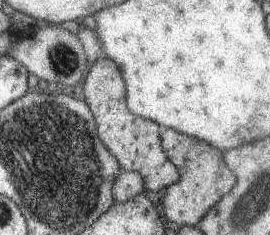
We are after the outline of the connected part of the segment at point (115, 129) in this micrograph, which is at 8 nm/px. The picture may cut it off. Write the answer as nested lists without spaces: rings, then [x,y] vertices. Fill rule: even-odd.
[[[101,57],[96,60],[86,72],[83,83],[83,97],[85,103],[89,103],[89,111],[93,111],[93,119],[97,119],[97,135],[101,135],[101,143],[109,147],[109,153],[116,157],[117,164],[122,172],[134,172],[141,177],[143,190],[157,192],[167,188],[180,179],[179,171],[169,161],[160,143],[160,135],[163,128],[154,122],[133,116],[127,107],[127,89],[124,87],[123,77],[119,69],[111,61]]]

